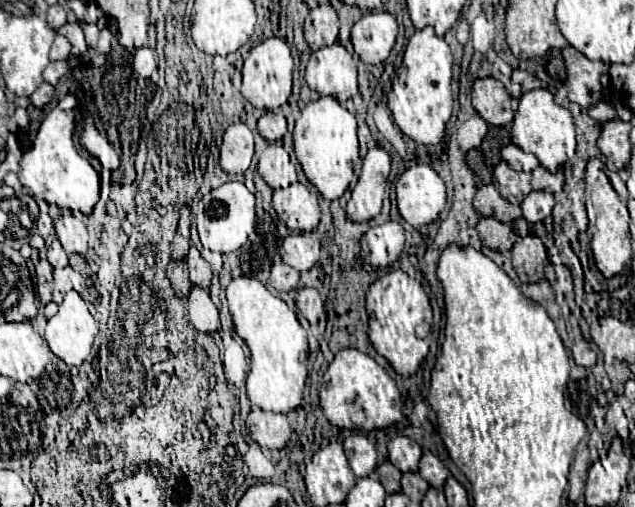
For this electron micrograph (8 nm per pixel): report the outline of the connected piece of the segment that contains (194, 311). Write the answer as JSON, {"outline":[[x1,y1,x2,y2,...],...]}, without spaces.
{"outline":[[193,286,187,300,189,300,189,306,187,306,189,308,189,322,195,326,197,332,213,334,221,328,219,312,217,312,215,304,211,302,207,290]]}

